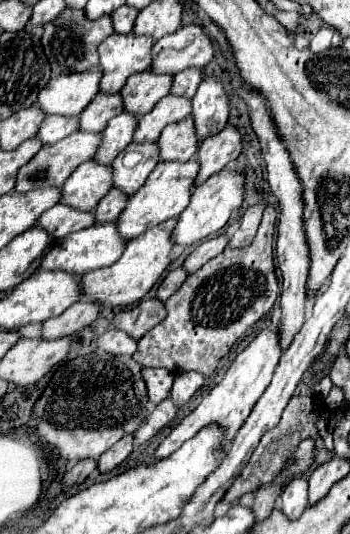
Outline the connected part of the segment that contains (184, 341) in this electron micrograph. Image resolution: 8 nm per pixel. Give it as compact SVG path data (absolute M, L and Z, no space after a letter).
M267 205L263 213L263 221L259 225L257 237L251 245L241 249L225 249L221 255L211 259L205 267L191 273L185 283L175 291L167 301L167 317L153 327L147 335L139 339L137 353L133 355L135 361L139 361L143 367L163 367L171 373L179 371L199 371L205 377L209 377L217 363L231 351L235 341L259 319L263 319L275 305L279 295L279 283L275 275L275 263L273 263L273 237L275 237L275 223L277 223L277 209L275 205Z

